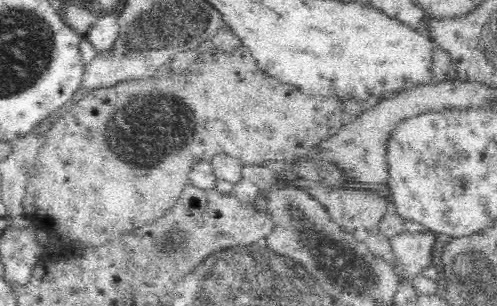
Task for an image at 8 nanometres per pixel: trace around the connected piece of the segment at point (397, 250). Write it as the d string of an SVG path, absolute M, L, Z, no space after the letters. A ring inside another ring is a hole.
M404 232L387 238L389 251L396 260L404 264L405 273L410 276L420 275L420 272L430 265L431 250L434 235L429 232Z

